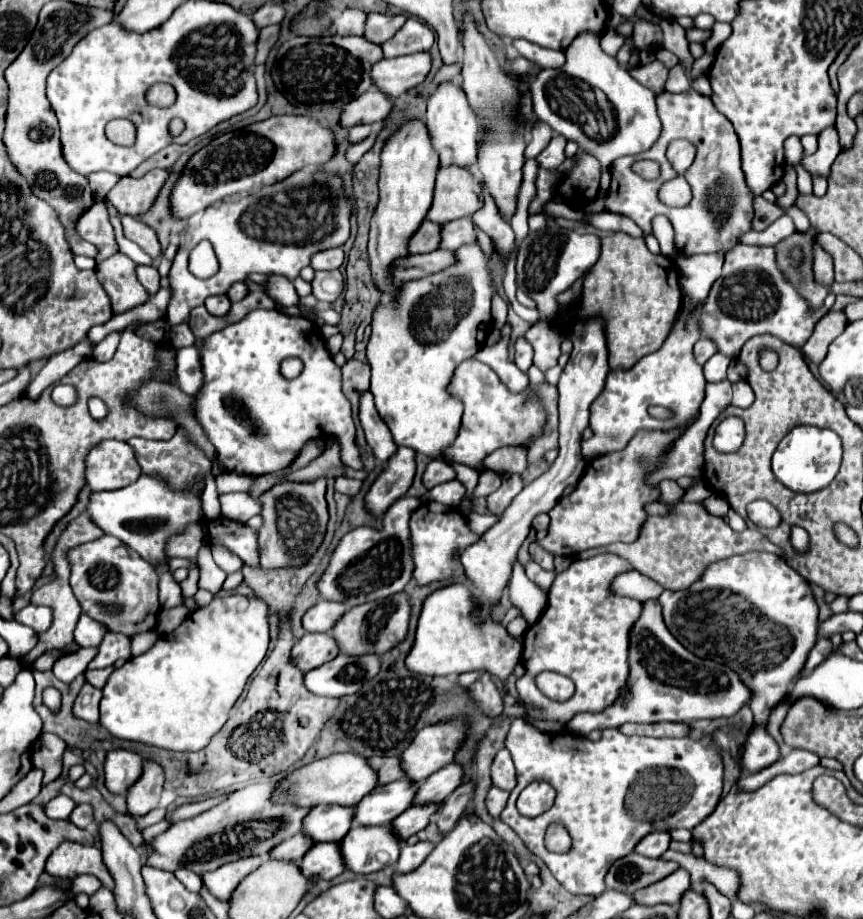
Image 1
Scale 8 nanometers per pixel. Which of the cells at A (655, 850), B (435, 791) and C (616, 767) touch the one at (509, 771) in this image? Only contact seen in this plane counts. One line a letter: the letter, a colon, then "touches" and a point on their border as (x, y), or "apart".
A: apart
B: apart
C: touches (514, 765)

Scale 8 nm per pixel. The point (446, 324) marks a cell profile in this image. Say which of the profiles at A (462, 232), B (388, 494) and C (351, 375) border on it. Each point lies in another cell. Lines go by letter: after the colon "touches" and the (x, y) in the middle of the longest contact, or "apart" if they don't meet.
A: touches (465, 244)
B: touches (409, 447)
C: touches (370, 374)

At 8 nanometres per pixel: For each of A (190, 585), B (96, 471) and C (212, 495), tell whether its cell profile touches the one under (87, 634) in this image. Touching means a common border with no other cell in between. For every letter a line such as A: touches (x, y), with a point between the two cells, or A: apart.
A: apart
B: apart
C: apart

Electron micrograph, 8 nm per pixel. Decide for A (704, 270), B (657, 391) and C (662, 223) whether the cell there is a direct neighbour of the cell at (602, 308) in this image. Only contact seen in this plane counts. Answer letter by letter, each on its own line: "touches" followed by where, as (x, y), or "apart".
A: touches (679, 285)
B: touches (648, 353)
C: touches (666, 256)

